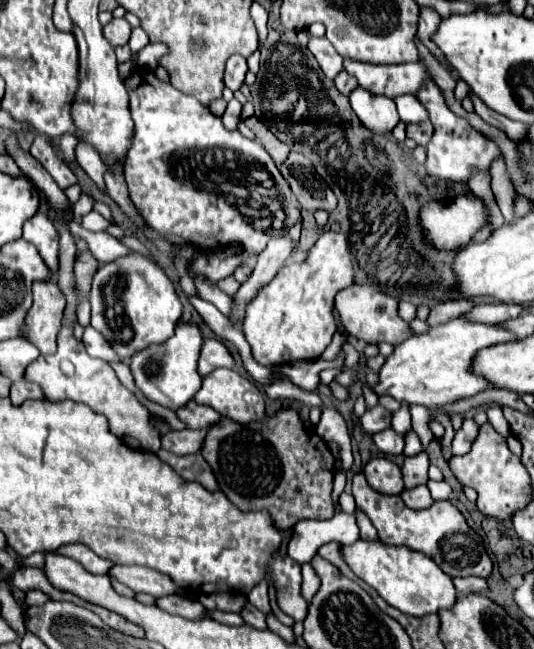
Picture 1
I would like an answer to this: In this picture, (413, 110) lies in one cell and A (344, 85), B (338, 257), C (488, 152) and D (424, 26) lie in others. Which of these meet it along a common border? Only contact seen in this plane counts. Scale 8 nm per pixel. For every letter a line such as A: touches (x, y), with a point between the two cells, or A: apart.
A: apart
B: apart
C: touches (423, 106)
D: apart

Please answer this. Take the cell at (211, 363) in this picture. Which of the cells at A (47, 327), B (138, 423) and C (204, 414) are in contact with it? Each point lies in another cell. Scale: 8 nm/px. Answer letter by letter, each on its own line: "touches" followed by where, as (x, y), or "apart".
A: apart
B: apart
C: apart

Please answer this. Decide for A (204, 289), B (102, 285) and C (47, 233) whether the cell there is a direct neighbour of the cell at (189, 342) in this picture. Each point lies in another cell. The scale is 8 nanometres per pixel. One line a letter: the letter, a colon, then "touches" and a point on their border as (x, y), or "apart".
A: apart
B: touches (156, 343)
C: apart

